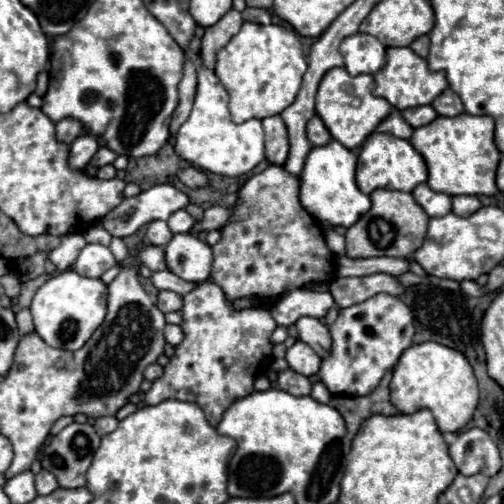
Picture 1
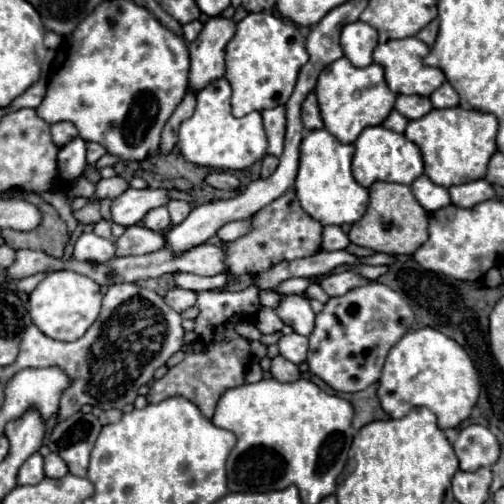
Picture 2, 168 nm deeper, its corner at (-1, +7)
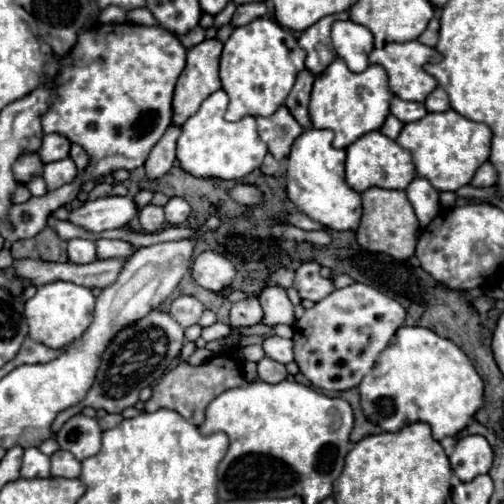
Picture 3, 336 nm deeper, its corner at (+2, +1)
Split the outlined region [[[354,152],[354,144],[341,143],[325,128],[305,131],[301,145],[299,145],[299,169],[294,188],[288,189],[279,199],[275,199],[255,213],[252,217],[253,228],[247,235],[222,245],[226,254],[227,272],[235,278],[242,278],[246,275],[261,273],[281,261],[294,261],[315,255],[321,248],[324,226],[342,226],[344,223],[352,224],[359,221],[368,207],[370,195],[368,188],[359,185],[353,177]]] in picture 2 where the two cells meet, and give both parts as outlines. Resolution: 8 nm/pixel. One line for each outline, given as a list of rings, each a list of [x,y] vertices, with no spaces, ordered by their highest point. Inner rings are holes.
[[[325,128],[305,131],[301,140],[294,190],[305,213],[323,226],[356,223],[368,207],[368,188],[359,185],[352,174],[354,152],[354,144],[341,143]]]
[[[294,188],[288,189],[279,199],[255,213],[252,225],[247,235],[222,245],[226,254],[227,272],[235,278],[261,273],[281,261],[294,261],[315,255],[321,248],[324,226],[301,208]]]

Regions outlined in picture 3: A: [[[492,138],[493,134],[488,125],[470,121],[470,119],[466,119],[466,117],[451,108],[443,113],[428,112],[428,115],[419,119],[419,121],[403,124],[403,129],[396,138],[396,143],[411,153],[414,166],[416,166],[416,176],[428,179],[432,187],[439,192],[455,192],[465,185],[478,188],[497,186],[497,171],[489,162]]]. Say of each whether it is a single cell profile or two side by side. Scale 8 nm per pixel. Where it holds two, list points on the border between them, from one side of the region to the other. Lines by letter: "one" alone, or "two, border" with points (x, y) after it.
A: two, border (488, 161), (472, 175), (470, 184)

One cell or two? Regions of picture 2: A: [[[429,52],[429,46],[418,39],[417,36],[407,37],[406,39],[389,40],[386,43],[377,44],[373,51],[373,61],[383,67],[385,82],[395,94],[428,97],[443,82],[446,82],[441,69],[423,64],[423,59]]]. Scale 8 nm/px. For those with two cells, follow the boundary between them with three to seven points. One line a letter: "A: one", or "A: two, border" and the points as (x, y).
A: one

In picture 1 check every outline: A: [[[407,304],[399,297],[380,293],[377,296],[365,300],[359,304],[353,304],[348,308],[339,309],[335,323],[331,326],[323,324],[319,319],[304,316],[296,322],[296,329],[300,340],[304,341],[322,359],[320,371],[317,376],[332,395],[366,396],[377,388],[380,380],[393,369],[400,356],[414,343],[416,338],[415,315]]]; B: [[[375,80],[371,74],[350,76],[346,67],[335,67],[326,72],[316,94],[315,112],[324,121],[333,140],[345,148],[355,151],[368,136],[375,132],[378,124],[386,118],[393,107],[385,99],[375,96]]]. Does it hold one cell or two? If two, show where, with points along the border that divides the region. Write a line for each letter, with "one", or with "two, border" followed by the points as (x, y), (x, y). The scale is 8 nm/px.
A: two, border (329, 326), (332, 340), (331, 345), (329, 354), (322, 359)
B: one

